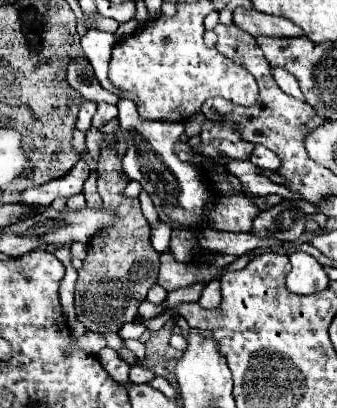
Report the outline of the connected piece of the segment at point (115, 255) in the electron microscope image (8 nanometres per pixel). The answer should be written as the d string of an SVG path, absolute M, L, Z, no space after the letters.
M111 120L107 126L101 128L101 132L115 136L115 144L99 154L97 190L103 206L115 210L117 222L109 230L93 236L93 240L89 240L87 244L87 258L83 262L83 268L79 270L79 280L75 284L75 310L77 318L85 324L87 330L109 334L119 332L125 322L133 320L133 312L127 308L125 302L135 300L135 304L139 304L137 298L145 300L147 290L157 282L159 254L151 246L151 228L141 214L139 198L127 198L123 192L129 184L129 178L119 170L121 160L117 156L117 120Z

